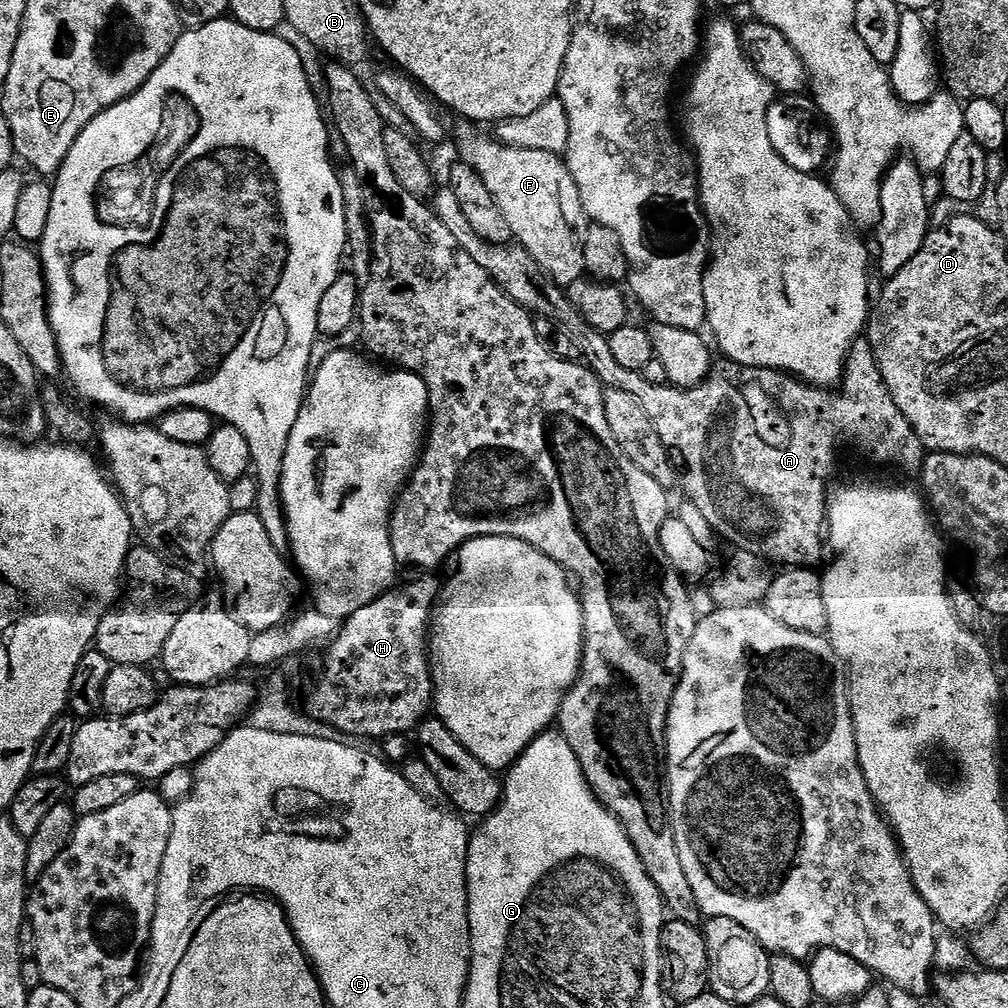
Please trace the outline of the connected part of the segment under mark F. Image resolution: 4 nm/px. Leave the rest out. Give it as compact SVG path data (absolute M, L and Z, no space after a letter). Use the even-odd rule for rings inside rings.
M472 122L457 126L459 159L469 164L486 182L486 190L494 194L506 222L510 222L515 243L521 244L557 284L567 286L581 279L586 272L584 234L590 221L567 163L557 153L510 146L476 128Z

